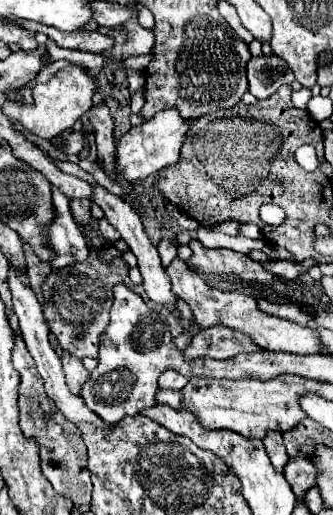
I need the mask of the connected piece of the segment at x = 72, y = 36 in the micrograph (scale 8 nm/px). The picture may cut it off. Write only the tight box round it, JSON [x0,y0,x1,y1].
[18,21,114,53]

